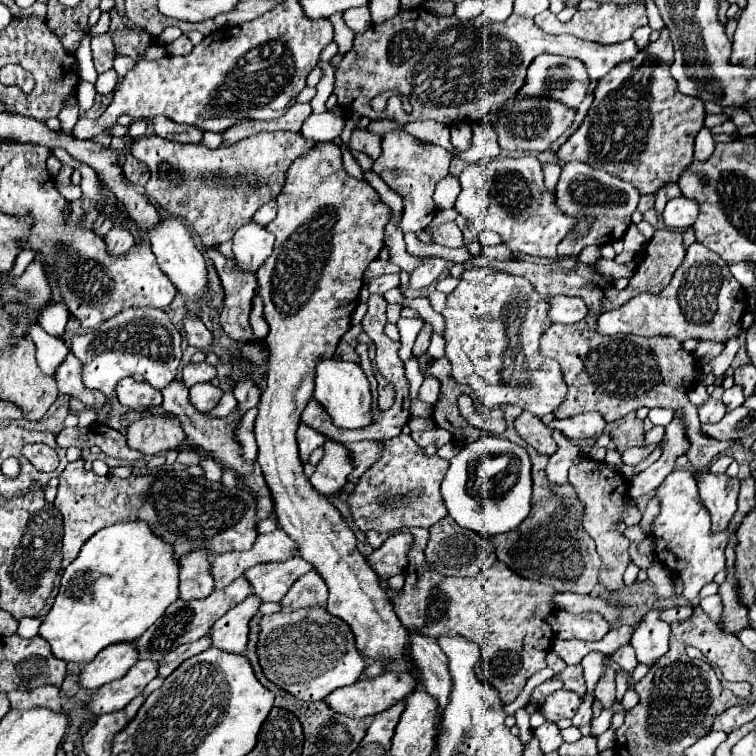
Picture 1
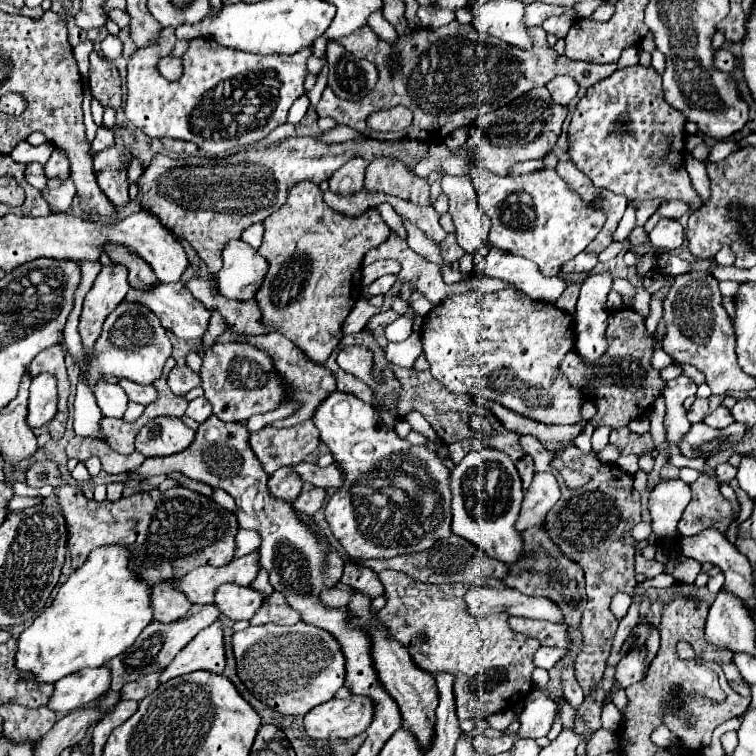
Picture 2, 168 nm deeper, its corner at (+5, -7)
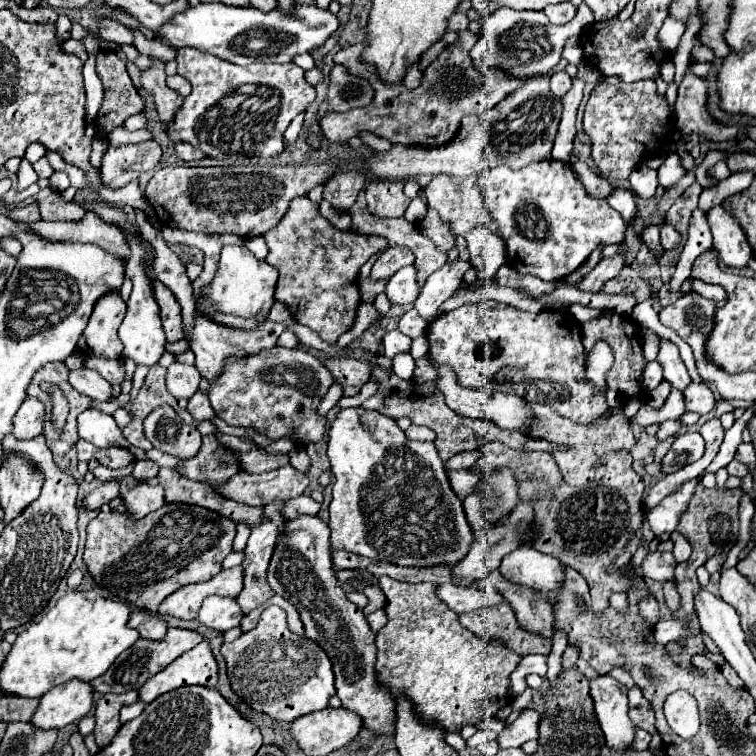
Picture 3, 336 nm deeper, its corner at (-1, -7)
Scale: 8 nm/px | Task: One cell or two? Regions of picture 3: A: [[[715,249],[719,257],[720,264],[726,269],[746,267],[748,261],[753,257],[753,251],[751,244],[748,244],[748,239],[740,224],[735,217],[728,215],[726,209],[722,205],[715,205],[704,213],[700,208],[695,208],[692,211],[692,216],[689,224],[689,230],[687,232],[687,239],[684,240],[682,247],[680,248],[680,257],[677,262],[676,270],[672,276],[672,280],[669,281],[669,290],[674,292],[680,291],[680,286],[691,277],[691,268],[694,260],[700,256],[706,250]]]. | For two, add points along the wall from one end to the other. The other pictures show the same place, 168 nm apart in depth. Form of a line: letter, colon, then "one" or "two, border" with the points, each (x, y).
A: two, border (705, 213), (704, 215), (710, 228), (711, 245), (713, 248)

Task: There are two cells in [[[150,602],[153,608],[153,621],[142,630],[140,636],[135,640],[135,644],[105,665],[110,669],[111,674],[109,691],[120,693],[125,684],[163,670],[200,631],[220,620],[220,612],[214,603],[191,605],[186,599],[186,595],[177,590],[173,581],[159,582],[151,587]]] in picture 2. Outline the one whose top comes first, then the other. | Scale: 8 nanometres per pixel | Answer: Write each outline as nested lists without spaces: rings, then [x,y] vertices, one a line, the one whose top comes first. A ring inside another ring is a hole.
[[[173,581],[159,582],[151,587],[150,602],[153,608],[152,620],[161,624],[172,623],[183,618],[192,608],[186,595],[177,590]]]
[[[214,603],[207,605],[192,605],[183,618],[168,623],[152,621],[147,628],[142,630],[140,636],[135,640],[128,650],[118,654],[105,665],[110,669],[111,681],[109,691],[119,692],[125,687],[125,684],[142,679],[142,676],[159,672],[166,668],[172,659],[174,659],[182,648],[186,647],[189,642],[200,633],[200,631],[211,626],[214,622],[220,620],[220,612],[216,609]]]

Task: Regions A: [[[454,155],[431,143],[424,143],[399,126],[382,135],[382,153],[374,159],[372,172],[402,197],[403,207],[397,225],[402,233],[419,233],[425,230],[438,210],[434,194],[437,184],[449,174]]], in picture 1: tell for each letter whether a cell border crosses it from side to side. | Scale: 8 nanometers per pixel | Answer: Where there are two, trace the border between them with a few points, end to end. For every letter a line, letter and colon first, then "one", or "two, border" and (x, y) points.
A: one

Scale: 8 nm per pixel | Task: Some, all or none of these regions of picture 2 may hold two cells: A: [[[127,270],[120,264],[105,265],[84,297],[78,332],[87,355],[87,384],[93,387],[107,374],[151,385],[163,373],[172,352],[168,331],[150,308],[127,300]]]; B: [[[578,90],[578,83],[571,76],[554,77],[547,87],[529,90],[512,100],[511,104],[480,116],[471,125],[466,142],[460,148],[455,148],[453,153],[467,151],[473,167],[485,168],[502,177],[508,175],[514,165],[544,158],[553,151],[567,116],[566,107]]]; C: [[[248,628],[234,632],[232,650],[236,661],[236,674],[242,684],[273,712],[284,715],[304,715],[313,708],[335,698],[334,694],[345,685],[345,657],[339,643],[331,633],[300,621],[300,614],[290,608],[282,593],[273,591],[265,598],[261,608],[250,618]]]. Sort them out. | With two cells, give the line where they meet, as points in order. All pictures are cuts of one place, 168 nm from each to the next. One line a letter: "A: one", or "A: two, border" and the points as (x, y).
A: two, border (125, 299), (105, 318), (94, 344), (94, 352), (87, 356)
B: two, border (547, 87), (551, 98), (556, 103), (560, 103), (565, 107)
C: two, border (299, 621), (289, 625), (268, 622), (250, 626)

